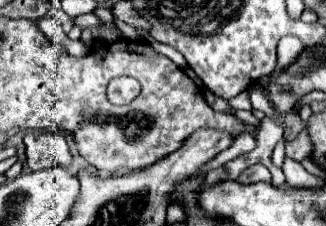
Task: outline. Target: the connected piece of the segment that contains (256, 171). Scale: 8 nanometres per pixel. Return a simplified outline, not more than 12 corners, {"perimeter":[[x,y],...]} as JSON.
{"perimeter":[[262,164],[246,168],[238,184],[270,182],[270,172]]}

